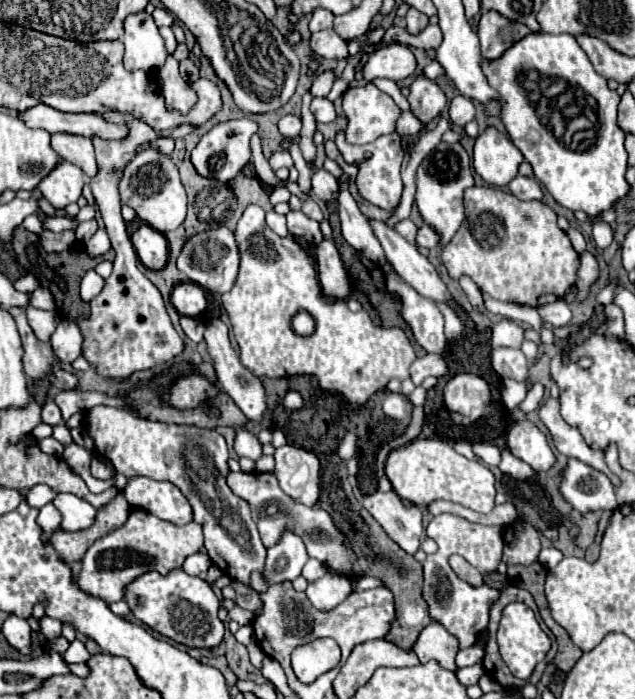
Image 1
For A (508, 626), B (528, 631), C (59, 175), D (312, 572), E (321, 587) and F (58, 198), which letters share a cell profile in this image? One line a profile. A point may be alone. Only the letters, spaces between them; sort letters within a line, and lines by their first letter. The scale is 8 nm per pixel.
A B
C F
D
E

